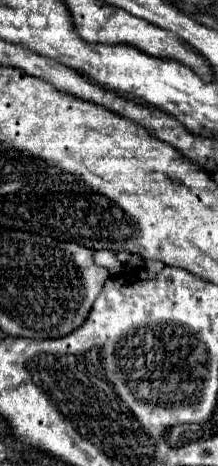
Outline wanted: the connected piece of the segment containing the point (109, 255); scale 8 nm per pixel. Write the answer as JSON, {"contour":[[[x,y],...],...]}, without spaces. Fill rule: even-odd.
{"contour":[[[99,250],[99,252],[95,252],[95,256],[97,256],[95,260],[101,266],[105,266],[107,270],[111,270],[111,276],[117,276],[117,274],[123,272],[123,262],[117,260],[115,252],[111,252],[111,250]]]}

